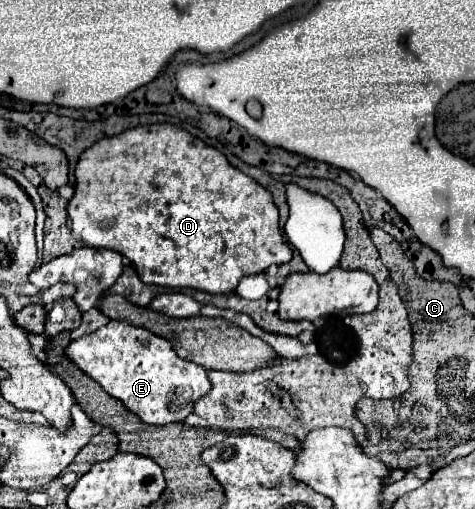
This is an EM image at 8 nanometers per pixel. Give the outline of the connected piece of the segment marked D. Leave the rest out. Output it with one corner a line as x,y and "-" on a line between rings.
173,124
137,126
131,130
125,130
117,136
103,138
79,156
79,164
75,168
75,178
77,178
75,196
69,200
69,206
67,206
73,234
79,236
83,240
83,244
87,244
91,248
111,248
111,250
123,254
125,258
129,258
133,262
139,278
145,284
159,284
159,286
169,286
169,288
195,288
195,290
203,290
209,294
231,294
231,292
235,292
241,278
265,272
271,264
281,266
291,260
291,248
285,244
285,240
279,232
279,214
277,214
277,206
273,204
271,192
267,192
251,176
233,168
217,148
207,146
203,140
191,136
189,132
185,132
179,126
173,126

